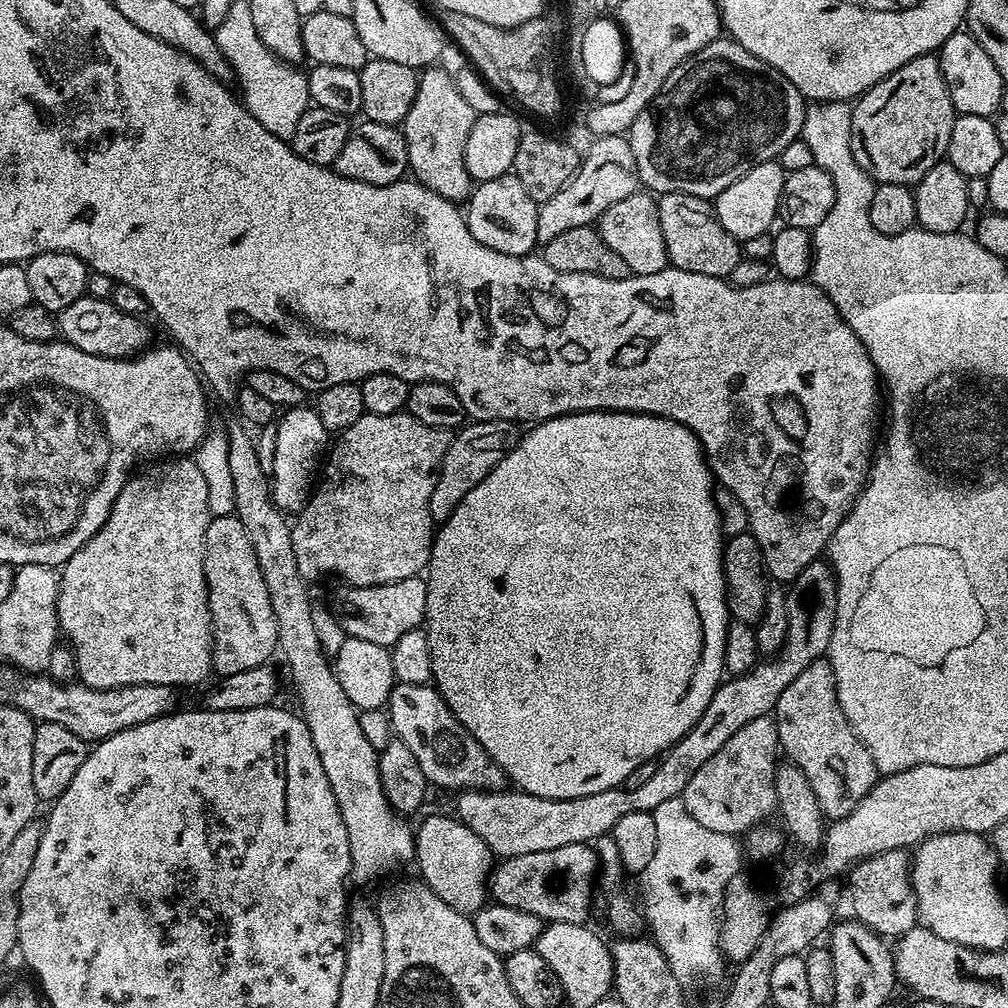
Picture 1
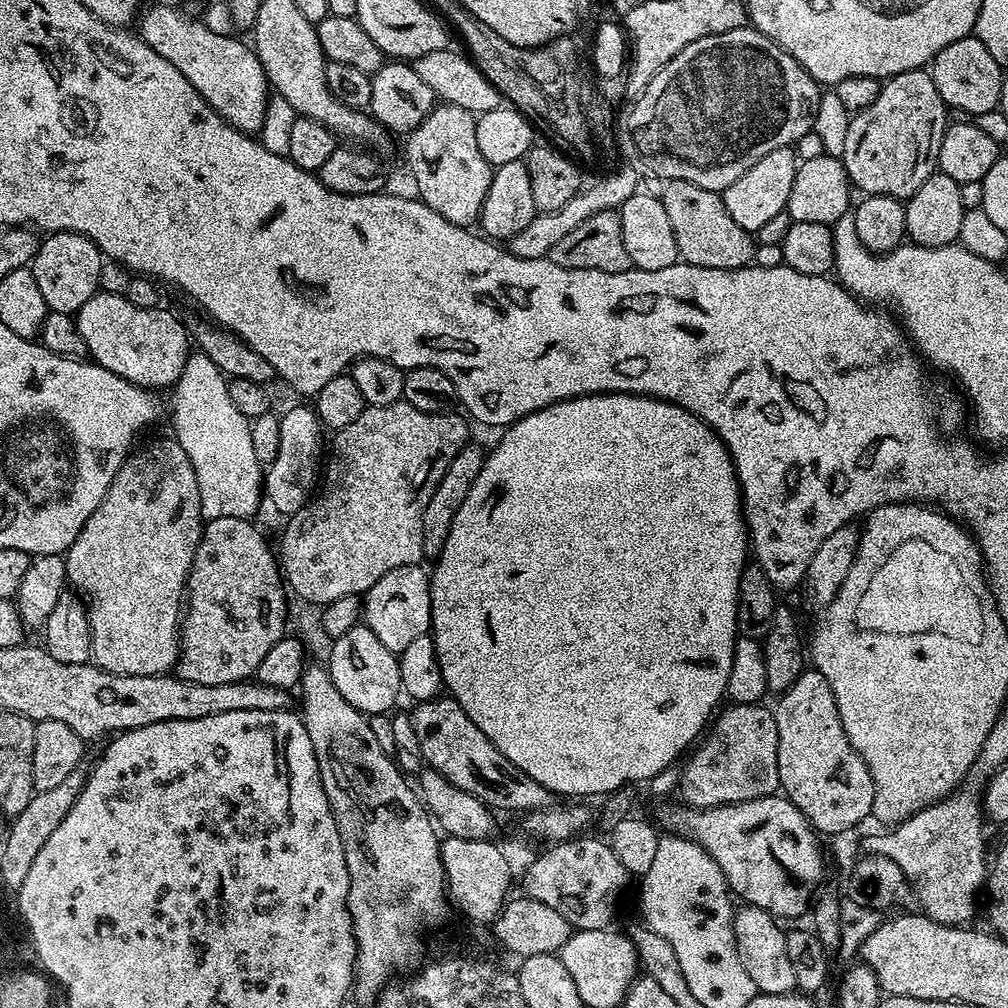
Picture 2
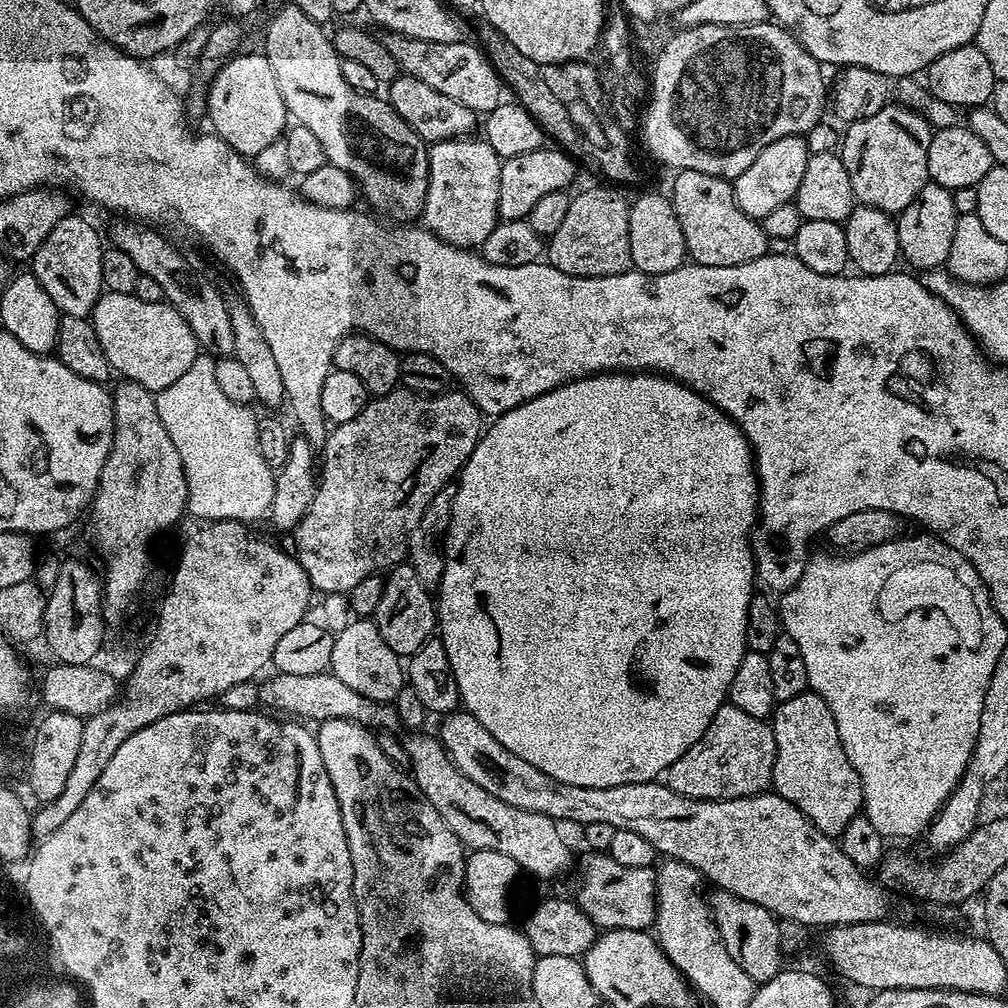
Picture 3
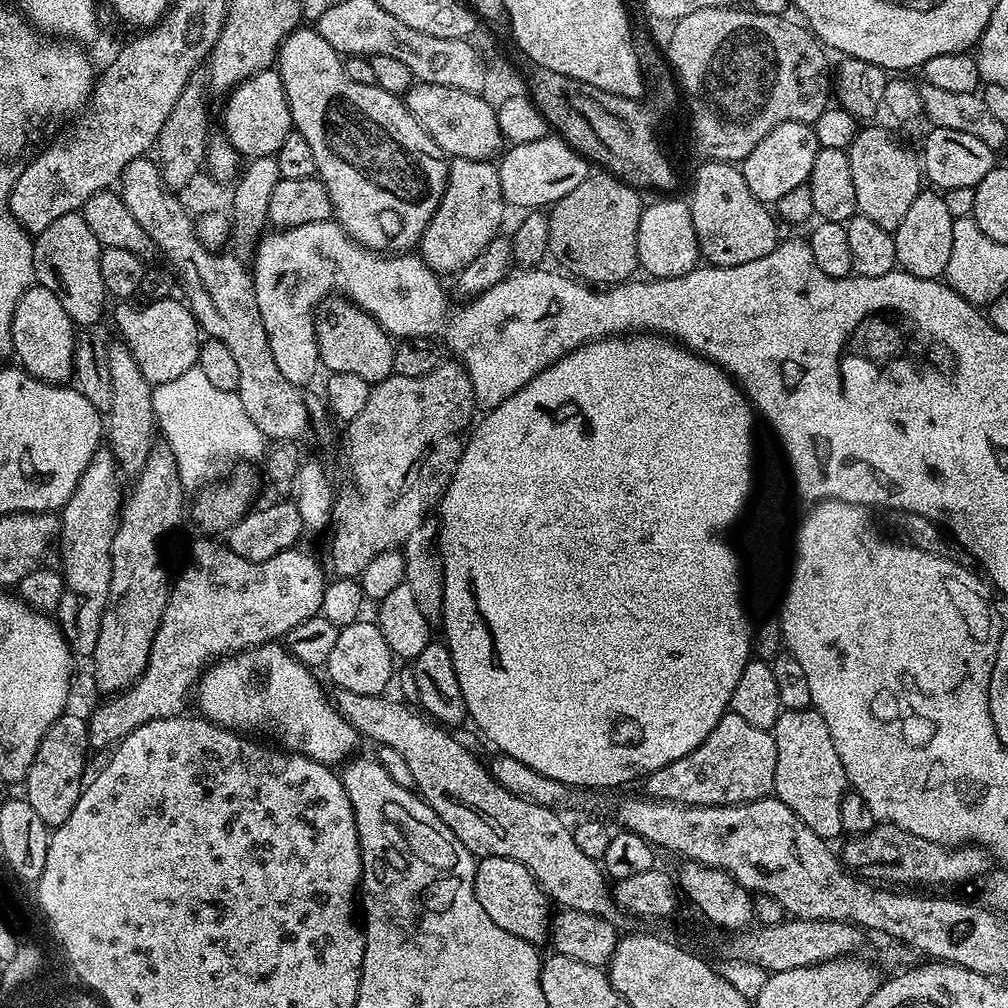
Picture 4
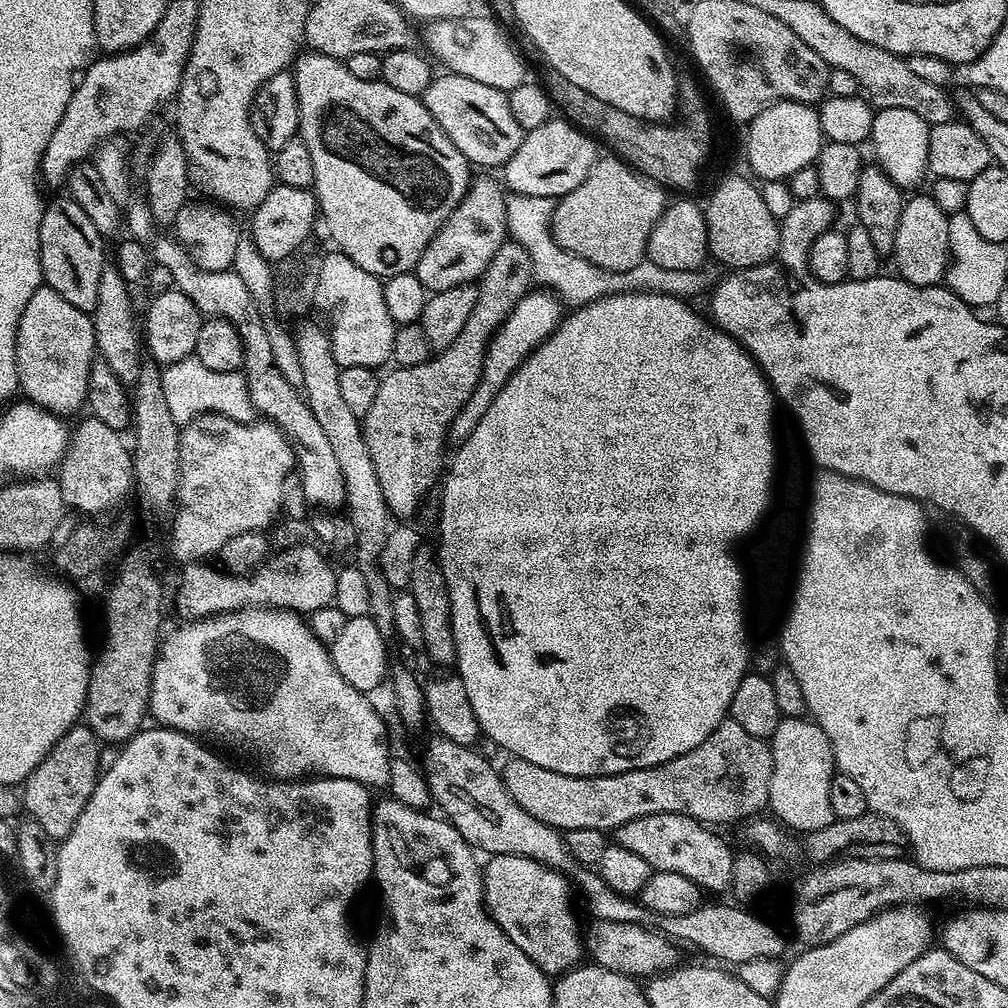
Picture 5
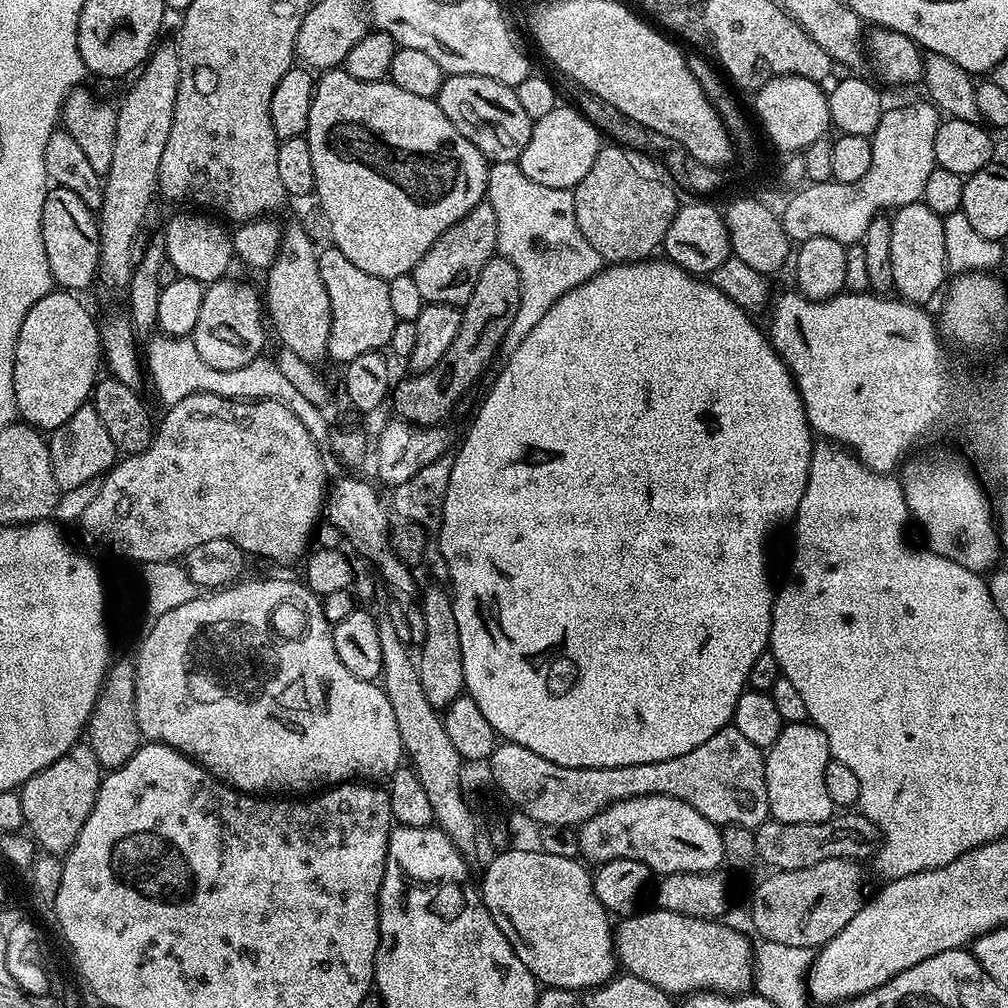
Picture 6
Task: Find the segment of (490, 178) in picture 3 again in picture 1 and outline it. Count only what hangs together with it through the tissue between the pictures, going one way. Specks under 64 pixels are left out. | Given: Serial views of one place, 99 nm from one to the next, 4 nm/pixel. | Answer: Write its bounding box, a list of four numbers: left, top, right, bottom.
[402,66,478,202]

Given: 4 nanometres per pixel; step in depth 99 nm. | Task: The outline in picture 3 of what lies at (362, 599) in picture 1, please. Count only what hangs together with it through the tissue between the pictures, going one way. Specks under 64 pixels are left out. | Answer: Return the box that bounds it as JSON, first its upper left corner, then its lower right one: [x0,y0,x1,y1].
[374,562,438,658]

